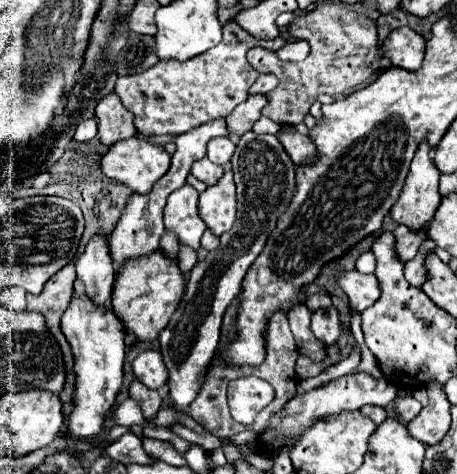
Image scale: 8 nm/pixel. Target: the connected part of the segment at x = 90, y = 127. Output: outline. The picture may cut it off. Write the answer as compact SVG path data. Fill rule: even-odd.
M87 118L83 120L79 126L77 126L77 132L75 132L75 140L79 142L89 142L91 138L97 136L97 122L95 118Z

